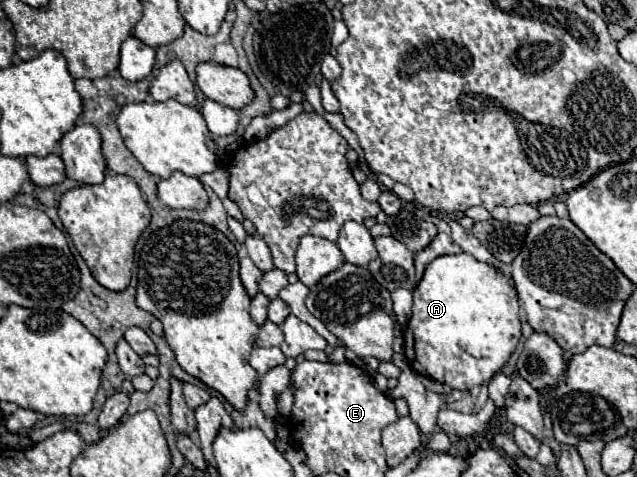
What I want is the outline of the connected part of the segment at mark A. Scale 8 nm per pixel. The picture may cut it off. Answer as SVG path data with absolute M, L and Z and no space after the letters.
M467 253L433 259L413 289L413 315L403 331L405 357L417 373L459 391L489 381L515 351L521 337L517 291L499 269Z

